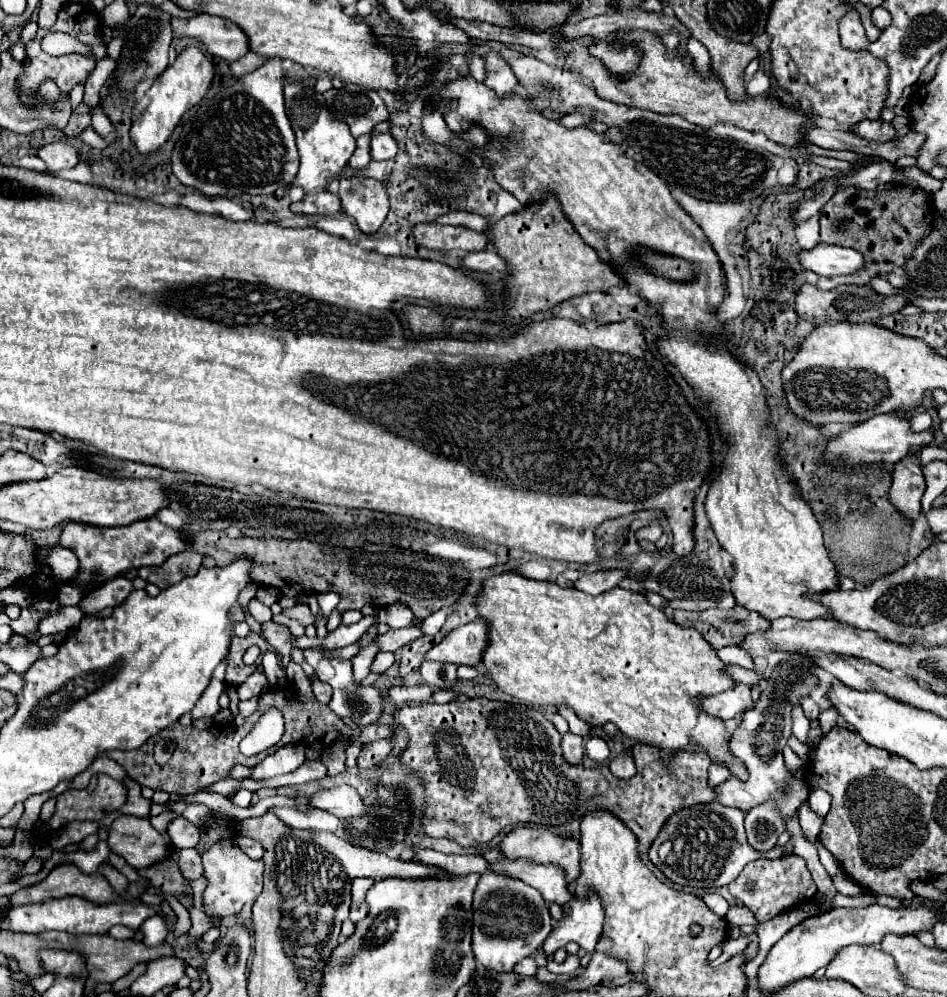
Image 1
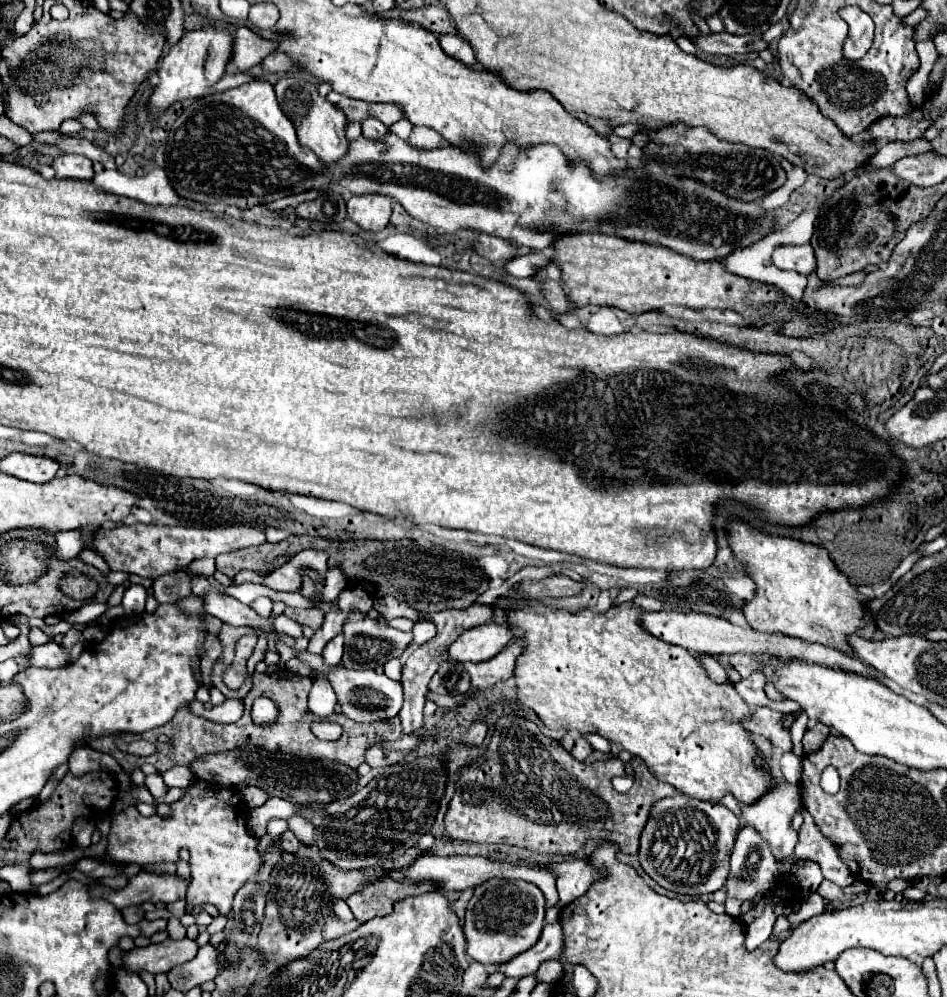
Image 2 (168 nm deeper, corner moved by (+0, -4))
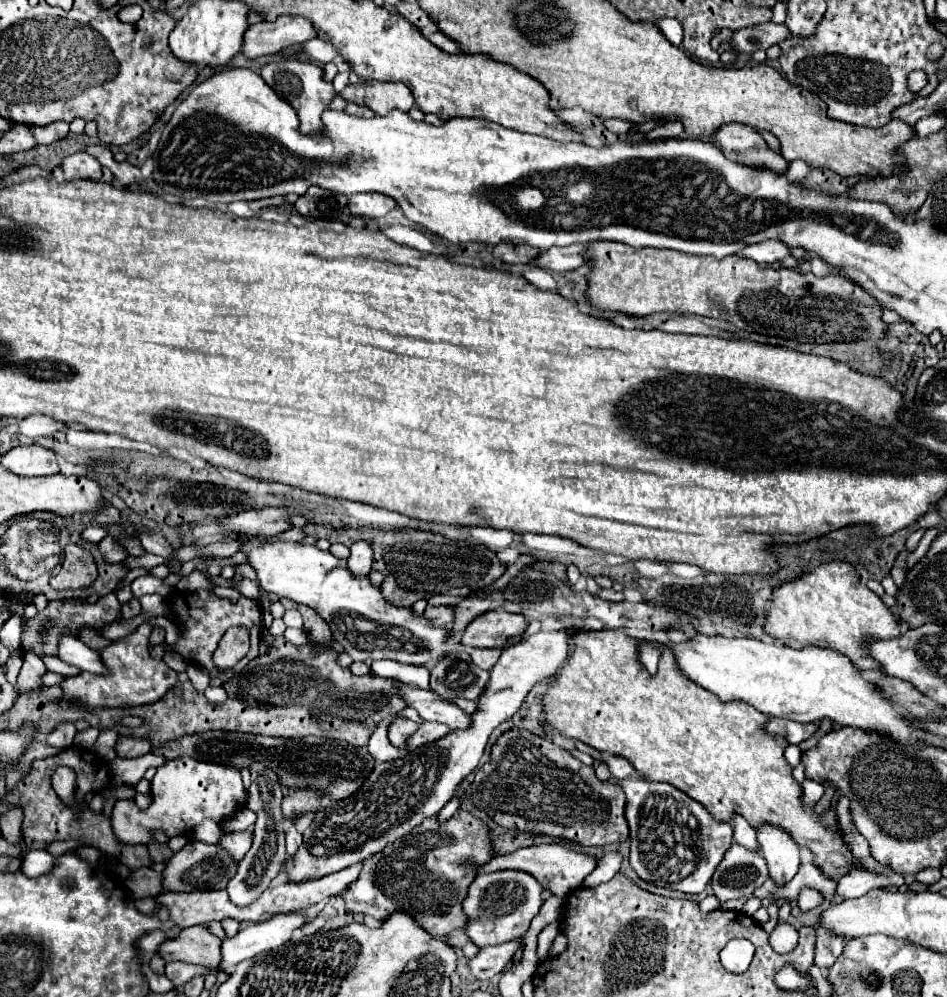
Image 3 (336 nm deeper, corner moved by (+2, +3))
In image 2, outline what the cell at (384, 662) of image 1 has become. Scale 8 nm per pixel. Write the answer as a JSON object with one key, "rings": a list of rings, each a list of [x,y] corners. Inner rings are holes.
{"rings":[[[393,658],[385,664],[385,674],[391,678],[391,680],[401,680],[401,670],[403,670],[403,662],[399,658]]]}

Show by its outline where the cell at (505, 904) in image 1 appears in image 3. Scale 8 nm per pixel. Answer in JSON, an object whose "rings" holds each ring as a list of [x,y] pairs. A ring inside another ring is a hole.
{"rings":[[[495,871],[475,877],[463,901],[469,939],[477,947],[521,939],[527,933],[531,919],[539,913],[543,905],[541,891],[543,887],[539,885],[539,881],[535,881],[535,877],[527,875],[525,871]]]}

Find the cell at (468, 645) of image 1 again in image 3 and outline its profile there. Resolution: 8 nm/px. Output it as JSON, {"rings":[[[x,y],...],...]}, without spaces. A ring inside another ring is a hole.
{"rings":[[[503,609],[487,611],[471,625],[461,635],[461,645],[469,649],[491,649],[491,647],[503,647],[507,639],[521,635],[527,627],[527,621],[523,615],[517,613],[507,613]]]}

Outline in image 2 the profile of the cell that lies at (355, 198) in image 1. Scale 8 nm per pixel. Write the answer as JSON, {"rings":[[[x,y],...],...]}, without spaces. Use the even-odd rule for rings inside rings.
{"rings":[[[381,194],[353,196],[347,202],[347,214],[363,230],[379,232],[387,226],[391,218],[391,198]]]}

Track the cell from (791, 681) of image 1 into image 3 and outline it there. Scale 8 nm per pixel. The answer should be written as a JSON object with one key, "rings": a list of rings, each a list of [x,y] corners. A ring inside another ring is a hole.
{"rings":[[[763,823],[757,827],[757,843],[767,859],[769,875],[777,885],[791,881],[799,869],[799,845],[785,829]]]}

